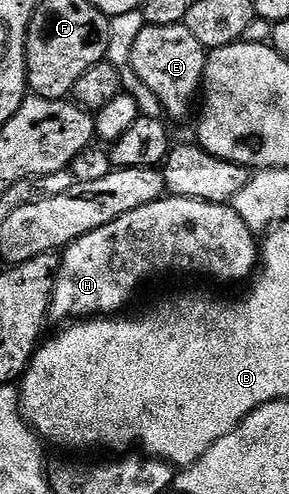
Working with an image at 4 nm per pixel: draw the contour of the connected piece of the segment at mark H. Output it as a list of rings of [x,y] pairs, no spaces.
[[[162,197],[156,199],[151,205],[143,205],[115,221],[111,225],[103,225],[103,229],[95,229],[83,237],[76,239],[69,247],[66,247],[60,256],[61,268],[57,271],[57,285],[53,290],[53,300],[49,306],[49,319],[69,319],[65,321],[85,321],[90,317],[109,317],[114,313],[121,313],[125,306],[133,299],[137,287],[144,285],[148,279],[157,279],[160,275],[202,275],[205,279],[218,279],[221,283],[237,283],[240,279],[245,279],[249,274],[252,276],[259,267],[259,239],[258,236],[235,213],[232,206],[224,203],[204,203],[198,199],[179,199],[176,197]]]

